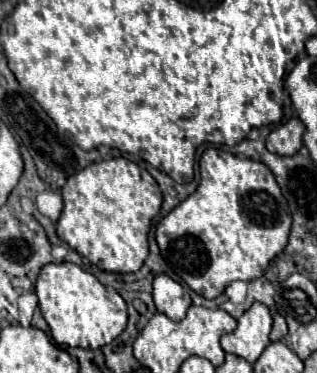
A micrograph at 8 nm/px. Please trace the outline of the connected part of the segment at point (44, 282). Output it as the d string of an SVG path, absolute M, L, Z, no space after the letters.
M75 263L45 265L37 277L35 295L39 309L51 329L51 337L59 345L99 349L111 343L127 325L127 303L115 289L101 285L91 273Z

